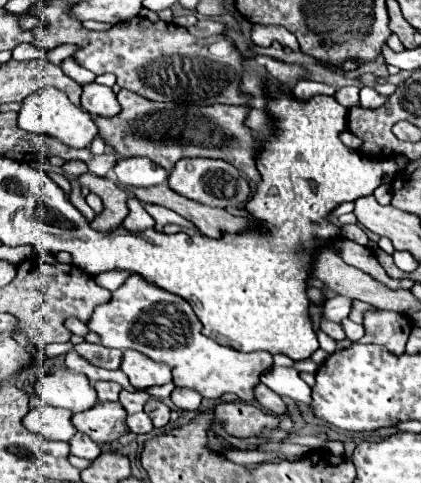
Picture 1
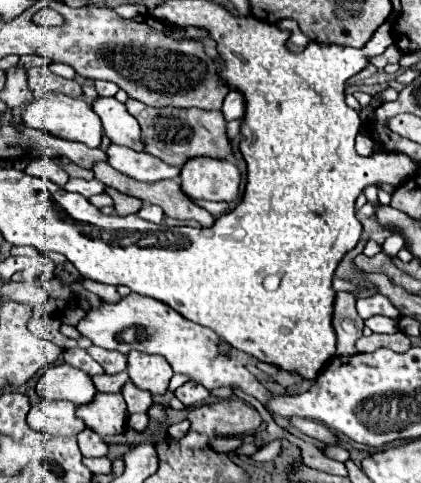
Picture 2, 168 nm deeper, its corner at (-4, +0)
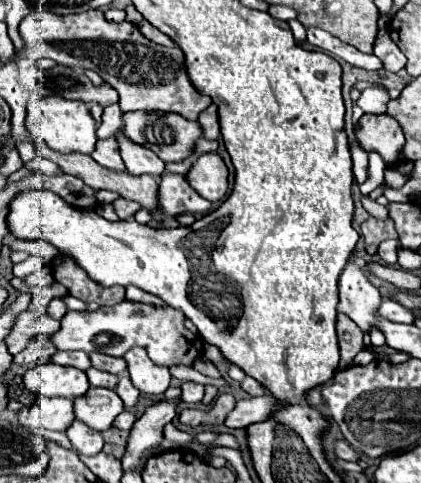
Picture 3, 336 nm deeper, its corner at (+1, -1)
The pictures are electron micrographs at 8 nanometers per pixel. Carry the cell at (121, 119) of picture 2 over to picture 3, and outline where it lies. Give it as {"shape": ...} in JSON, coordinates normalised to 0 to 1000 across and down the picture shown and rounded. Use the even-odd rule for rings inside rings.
{"shape":[[[292,271],[278,280],[283,304],[287,304],[287,325],[297,333],[297,346],[311,362],[363,362],[378,366],[392,354],[392,337],[349,304],[325,304],[325,296],[311,296]]]}

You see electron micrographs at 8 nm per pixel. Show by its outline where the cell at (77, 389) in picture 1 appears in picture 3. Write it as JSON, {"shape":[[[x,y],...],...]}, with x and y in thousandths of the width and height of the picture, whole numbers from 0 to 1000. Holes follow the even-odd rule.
{"shape":[[[102,752],[59,772],[59,797],[83,818],[102,822],[159,822],[178,826],[211,805],[207,776],[178,760],[150,760],[135,752]]]}

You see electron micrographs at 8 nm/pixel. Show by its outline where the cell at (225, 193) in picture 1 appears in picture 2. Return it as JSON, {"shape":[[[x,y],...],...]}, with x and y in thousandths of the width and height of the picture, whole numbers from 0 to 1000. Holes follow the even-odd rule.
{"shape":[[[451,327],[428,352],[428,385],[461,414],[551,418],[570,406],[570,352],[551,331]]]}

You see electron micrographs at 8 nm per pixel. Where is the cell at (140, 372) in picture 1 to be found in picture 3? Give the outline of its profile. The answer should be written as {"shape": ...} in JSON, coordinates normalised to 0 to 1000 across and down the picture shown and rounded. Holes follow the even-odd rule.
{"shape":[[[316,718],[297,731],[292,739],[302,747],[302,768],[311,776],[311,789],[316,797],[335,810],[335,814],[349,814],[349,818],[387,818],[406,793],[406,772],[397,760],[382,760],[382,756],[368,756],[354,739],[349,739],[349,727],[335,723],[335,718]]]}

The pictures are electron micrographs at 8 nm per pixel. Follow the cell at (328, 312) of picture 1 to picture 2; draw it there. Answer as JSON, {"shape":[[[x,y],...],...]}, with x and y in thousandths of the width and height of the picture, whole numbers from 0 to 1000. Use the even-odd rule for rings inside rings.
{"shape":[[[879,609],[869,617],[850,617],[846,642],[850,642],[850,654],[865,658],[865,663],[888,654],[888,650],[907,650],[907,654],[922,654],[922,658],[936,658],[936,663],[950,654],[950,646],[907,609]]]}

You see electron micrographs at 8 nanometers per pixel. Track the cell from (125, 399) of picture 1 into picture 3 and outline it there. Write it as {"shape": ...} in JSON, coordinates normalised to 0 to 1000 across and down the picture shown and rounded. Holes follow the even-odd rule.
{"shape":[[[302,772],[283,776],[283,793],[278,793],[273,810],[292,826],[297,843],[316,843],[325,834],[325,826],[330,826],[330,810],[325,810],[325,801],[316,801],[316,793],[311,793],[311,785],[306,785]]]}

